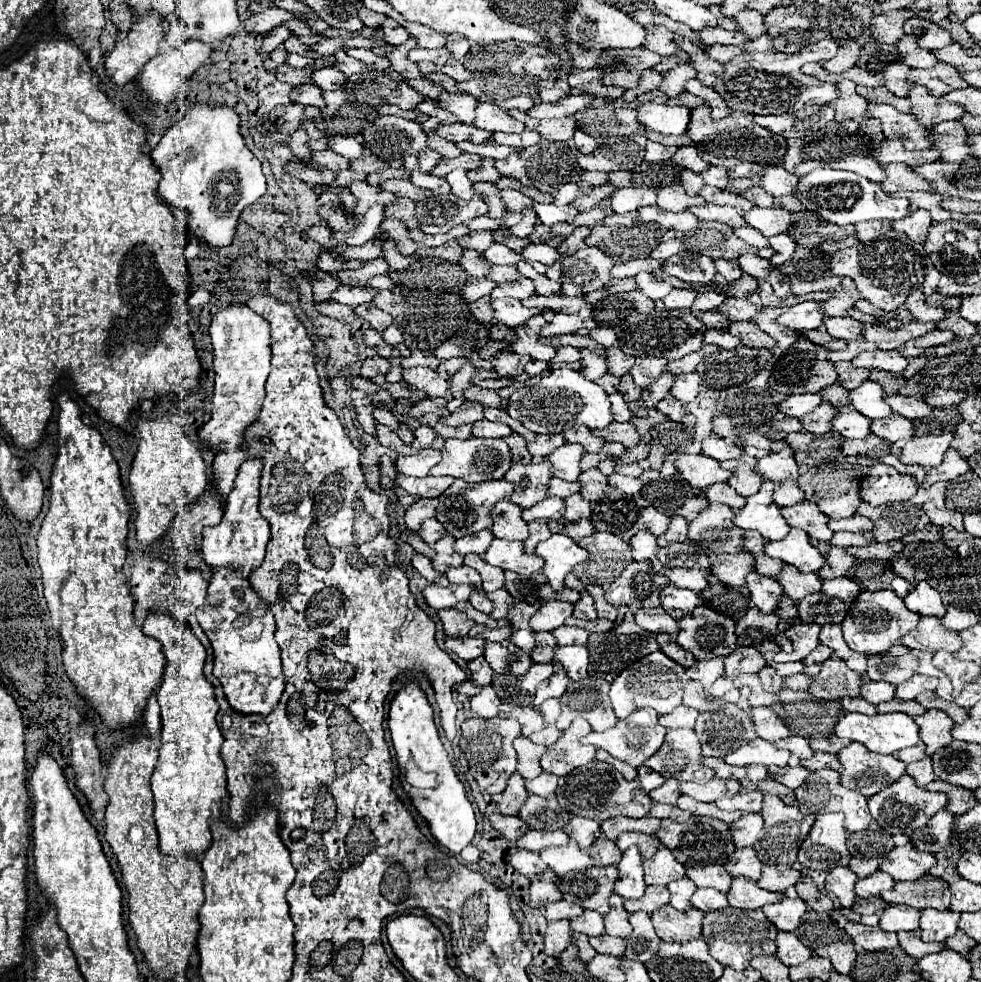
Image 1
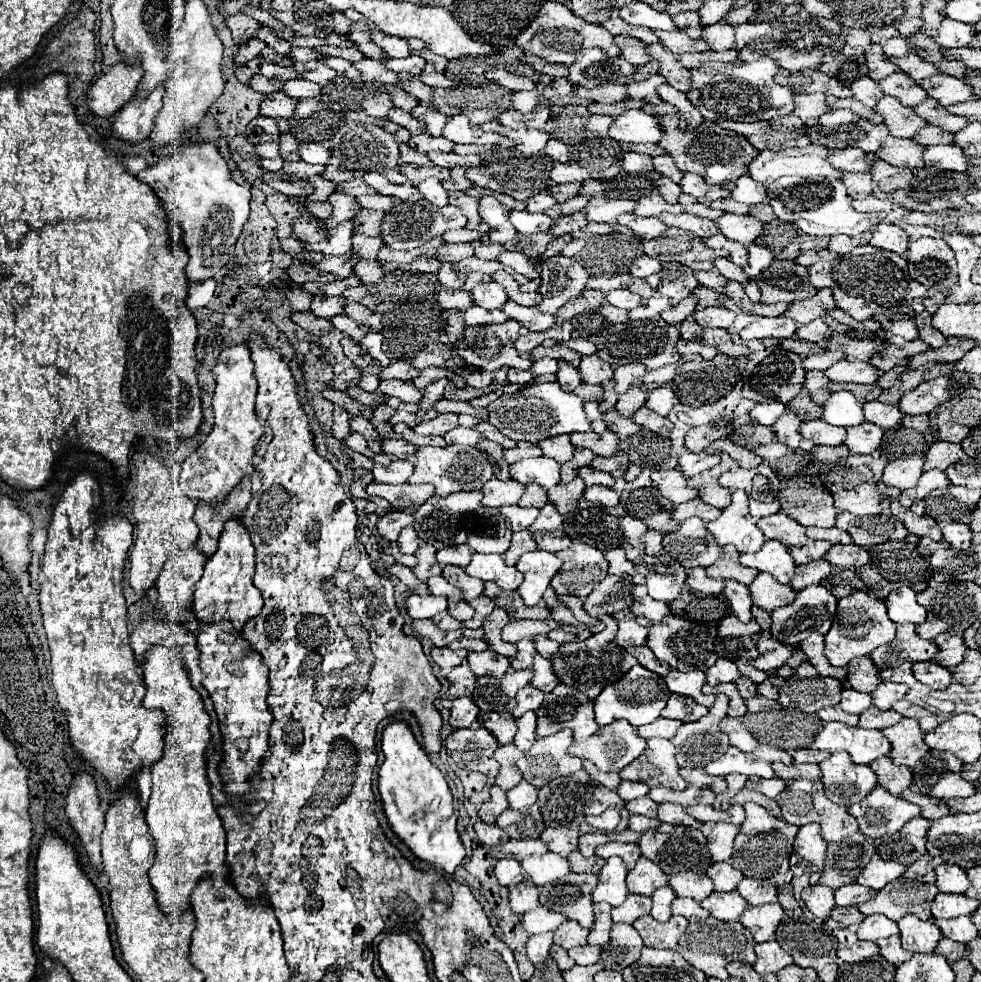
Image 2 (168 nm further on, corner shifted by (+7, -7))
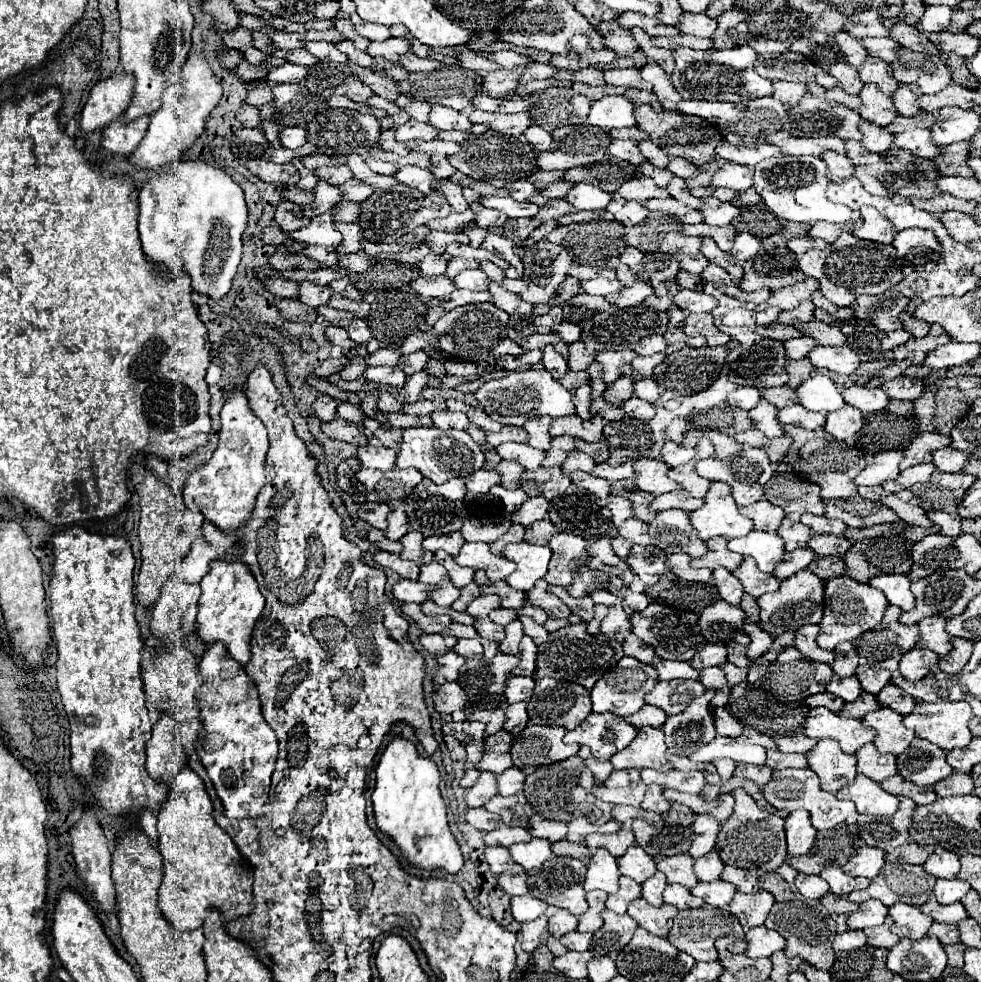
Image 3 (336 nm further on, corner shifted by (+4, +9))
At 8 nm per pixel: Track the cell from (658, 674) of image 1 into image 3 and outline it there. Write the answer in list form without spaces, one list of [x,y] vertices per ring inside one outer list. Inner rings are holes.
[[[624,656],[614,670],[606,672],[592,688],[592,712],[614,712],[618,716],[630,716],[638,712],[646,702],[644,696],[654,688],[658,682],[658,672],[650,664],[642,664],[636,658]]]

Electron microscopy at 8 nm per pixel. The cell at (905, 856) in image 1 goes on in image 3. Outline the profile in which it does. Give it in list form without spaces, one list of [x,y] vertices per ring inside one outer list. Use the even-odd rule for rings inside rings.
[[[864,846],[856,856],[852,856],[852,860],[848,860],[842,868],[844,868],[844,872],[848,872],[850,876],[874,878],[874,876],[878,876],[878,872],[882,870],[884,862],[886,862],[886,852],[884,852],[882,848]]]

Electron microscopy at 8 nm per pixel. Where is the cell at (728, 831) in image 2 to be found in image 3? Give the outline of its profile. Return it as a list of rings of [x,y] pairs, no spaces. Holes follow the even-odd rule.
[[[698,814],[692,826],[694,826],[696,838],[694,838],[694,844],[690,846],[688,854],[694,856],[694,858],[706,856],[716,846],[718,832],[720,832],[720,822],[714,816],[710,816],[710,814]]]

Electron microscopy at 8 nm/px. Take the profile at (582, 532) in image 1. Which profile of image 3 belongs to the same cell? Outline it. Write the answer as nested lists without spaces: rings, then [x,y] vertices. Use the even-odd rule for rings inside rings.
[[[540,520],[526,528],[524,540],[532,542],[532,544],[546,544],[556,532],[558,532],[558,528],[550,520]]]

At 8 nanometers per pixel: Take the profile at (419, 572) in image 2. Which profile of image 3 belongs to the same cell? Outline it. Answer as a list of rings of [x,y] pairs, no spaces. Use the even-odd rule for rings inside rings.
[[[408,532],[400,542],[404,544],[404,550],[402,550],[402,558],[404,560],[412,560],[416,564],[422,564],[422,554],[424,554],[424,548],[422,548],[422,532]]]

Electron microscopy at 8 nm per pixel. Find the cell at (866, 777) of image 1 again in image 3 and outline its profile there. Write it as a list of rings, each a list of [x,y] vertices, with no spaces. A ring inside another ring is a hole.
[[[818,740],[808,752],[808,766],[818,774],[820,786],[836,794],[858,776],[856,756],[842,752],[838,740]]]

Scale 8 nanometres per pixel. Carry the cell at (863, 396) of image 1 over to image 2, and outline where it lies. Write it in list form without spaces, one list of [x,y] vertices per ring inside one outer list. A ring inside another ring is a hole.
[[[831,392],[823,404],[821,420],[843,428],[859,426],[863,422],[863,410],[851,392]]]

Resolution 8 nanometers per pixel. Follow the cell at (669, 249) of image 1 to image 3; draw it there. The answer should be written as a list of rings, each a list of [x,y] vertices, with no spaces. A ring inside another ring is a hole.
[[[627,246],[618,258],[623,264],[639,264],[645,256],[637,248]]]

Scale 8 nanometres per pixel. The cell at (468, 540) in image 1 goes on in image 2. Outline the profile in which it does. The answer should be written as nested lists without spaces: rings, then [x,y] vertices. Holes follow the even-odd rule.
[[[459,544],[459,546],[451,546],[451,548],[443,548],[437,552],[437,562],[441,566],[447,566],[447,564],[453,564],[453,566],[459,566],[459,568],[465,568],[469,564],[473,556],[473,550],[467,546],[467,544]]]

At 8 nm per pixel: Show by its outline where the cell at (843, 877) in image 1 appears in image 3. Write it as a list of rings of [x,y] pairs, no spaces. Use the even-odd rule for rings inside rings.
[[[798,874],[794,880],[794,886],[798,888],[798,892],[808,898],[808,900],[816,900],[822,898],[826,892],[830,892],[828,882],[820,876],[808,876],[808,874]]]

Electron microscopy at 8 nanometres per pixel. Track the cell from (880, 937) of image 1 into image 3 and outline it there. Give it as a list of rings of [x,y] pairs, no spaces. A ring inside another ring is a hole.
[[[846,930],[842,934],[836,934],[834,938],[834,950],[840,952],[850,952],[850,950],[858,950],[866,944],[866,934],[862,930]]]

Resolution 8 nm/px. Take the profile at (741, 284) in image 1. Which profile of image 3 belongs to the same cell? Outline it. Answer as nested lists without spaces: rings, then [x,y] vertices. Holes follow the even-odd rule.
[[[680,270],[680,274],[676,276],[676,282],[678,282],[682,288],[690,288],[690,290],[702,290],[702,288],[704,288],[700,276],[696,276],[696,274],[692,274],[692,272],[686,272],[686,270]]]

